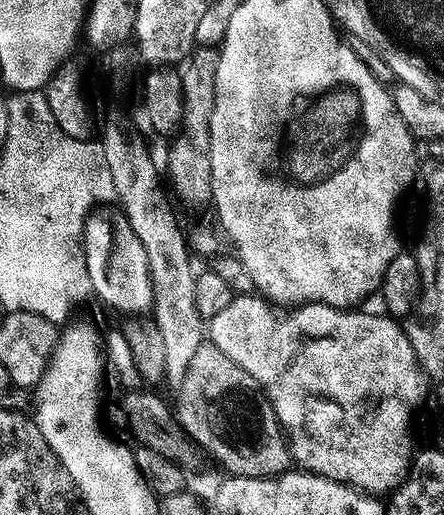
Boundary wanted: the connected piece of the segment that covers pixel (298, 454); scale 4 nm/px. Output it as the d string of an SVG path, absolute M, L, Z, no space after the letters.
M257 294L234 295L216 317L208 321L208 339L209 342L220 349L220 353L232 357L248 377L258 386L259 392L264 396L269 410L278 421L278 426L282 428L286 441L290 449L291 460L301 470L308 471L312 475L319 475L325 479L331 479L347 487L355 488L363 493L382 493L378 491L393 492L402 484L402 480L410 474L412 470L412 456L415 454L414 443L410 440L410 422L414 419L414 410L422 403L422 394L426 387L422 368L416 361L416 353L406 337L406 328L399 320L385 314L373 315L366 309L344 309L335 311L333 308L327 308L319 303L310 303L299 306L291 315L286 315L283 319L278 319L274 310L264 299Z

